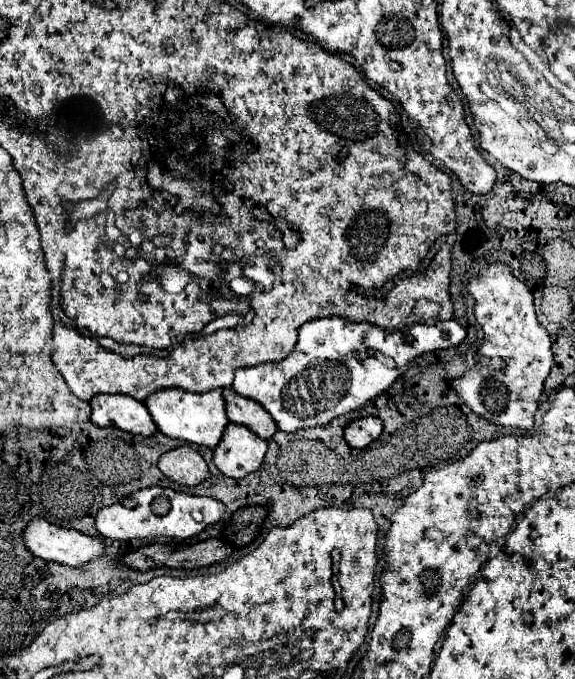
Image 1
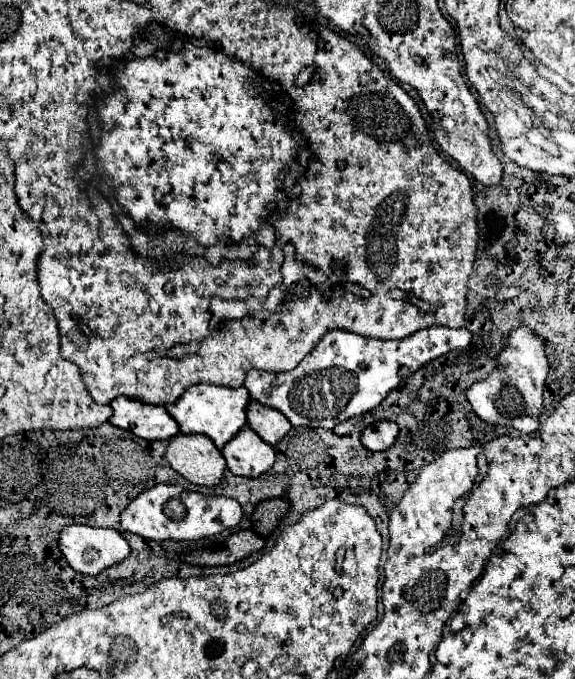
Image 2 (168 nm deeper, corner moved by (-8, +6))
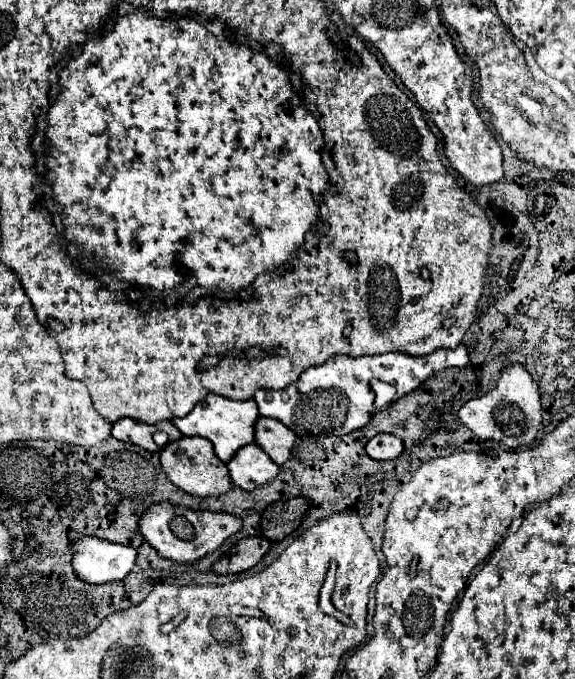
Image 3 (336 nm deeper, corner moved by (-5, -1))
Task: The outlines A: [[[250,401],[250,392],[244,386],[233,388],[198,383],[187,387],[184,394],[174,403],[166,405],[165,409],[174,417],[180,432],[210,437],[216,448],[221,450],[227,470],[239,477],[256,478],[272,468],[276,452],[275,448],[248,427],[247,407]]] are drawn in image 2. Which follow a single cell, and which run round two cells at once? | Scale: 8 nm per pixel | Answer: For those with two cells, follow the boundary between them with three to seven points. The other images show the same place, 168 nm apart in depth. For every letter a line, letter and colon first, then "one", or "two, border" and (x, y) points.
A: two, border (247, 424), (233, 437), (221, 450)

